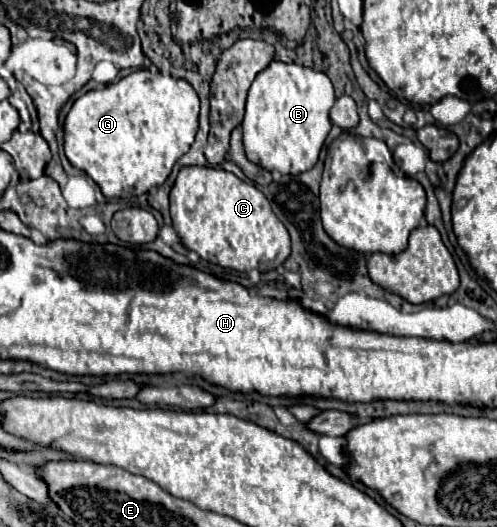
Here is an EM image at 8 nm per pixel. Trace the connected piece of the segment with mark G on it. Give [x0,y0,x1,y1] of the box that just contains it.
[63,69,199,197]

